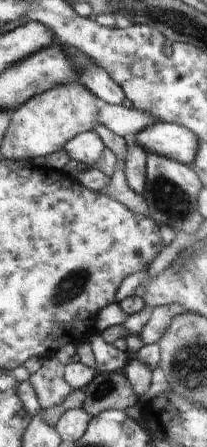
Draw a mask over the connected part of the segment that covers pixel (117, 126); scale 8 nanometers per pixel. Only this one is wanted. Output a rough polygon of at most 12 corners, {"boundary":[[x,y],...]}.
{"boundary":[[98,100],[98,125],[125,139],[158,122],[146,111]]}

